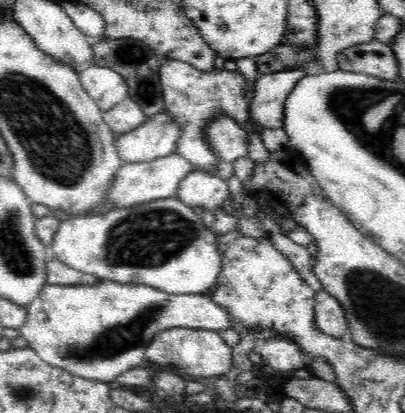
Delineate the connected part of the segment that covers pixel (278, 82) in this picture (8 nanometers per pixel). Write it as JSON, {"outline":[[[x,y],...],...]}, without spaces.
{"outline":[[[296,68],[259,76],[248,103],[250,121],[258,131],[262,128],[277,131],[283,127],[286,97],[306,74]]]}

